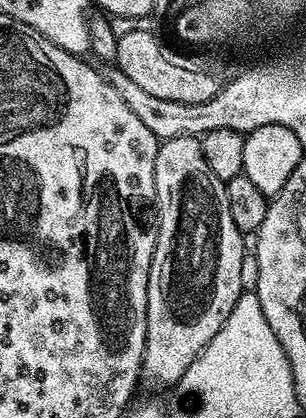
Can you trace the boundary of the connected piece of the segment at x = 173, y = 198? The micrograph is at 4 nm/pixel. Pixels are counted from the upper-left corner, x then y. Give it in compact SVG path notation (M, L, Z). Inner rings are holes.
M194 136L170 138L161 143L154 162L156 183L156 210L164 210L164 223L156 225L156 249L150 262L148 275L148 301L146 302L146 346L142 380L152 388L171 389L180 381L182 374L190 370L190 362L198 358L210 338L222 330L222 322L230 318L234 302L238 302L244 280L245 233L234 226L230 215L230 198L226 198L226 183L218 178L203 156L201 141ZM176 266L178 272L186 272L182 298L162 298L160 292L166 286L166 270Z

